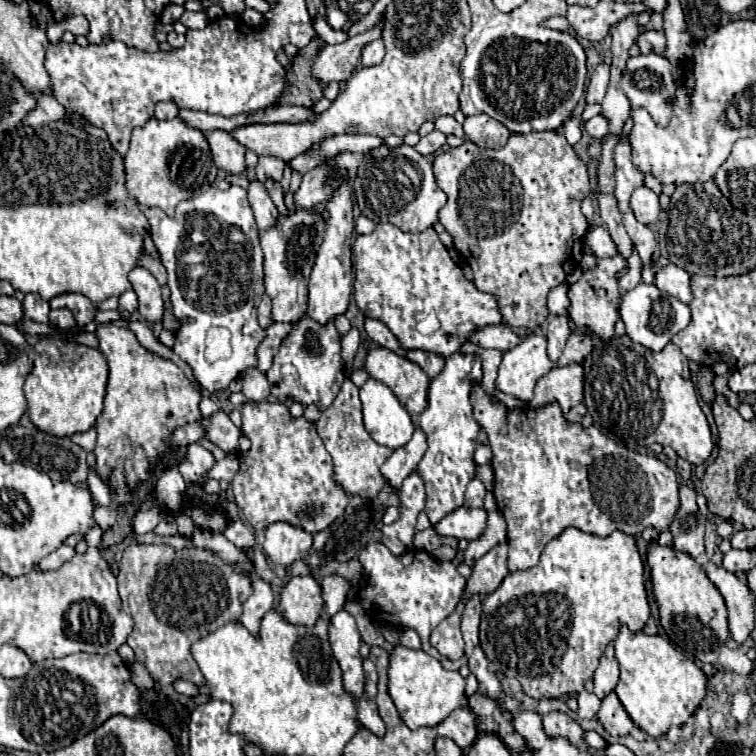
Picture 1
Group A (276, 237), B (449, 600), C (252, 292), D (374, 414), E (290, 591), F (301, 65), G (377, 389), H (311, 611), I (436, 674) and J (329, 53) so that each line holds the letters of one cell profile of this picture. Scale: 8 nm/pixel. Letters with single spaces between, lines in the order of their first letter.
A
B
C
D G
E H
F
I
J

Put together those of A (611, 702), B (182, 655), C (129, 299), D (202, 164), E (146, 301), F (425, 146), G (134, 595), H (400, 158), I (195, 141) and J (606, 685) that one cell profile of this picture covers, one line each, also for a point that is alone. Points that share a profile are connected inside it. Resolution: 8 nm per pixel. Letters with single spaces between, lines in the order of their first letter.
A
B G
C
D I
E
F
H
J

